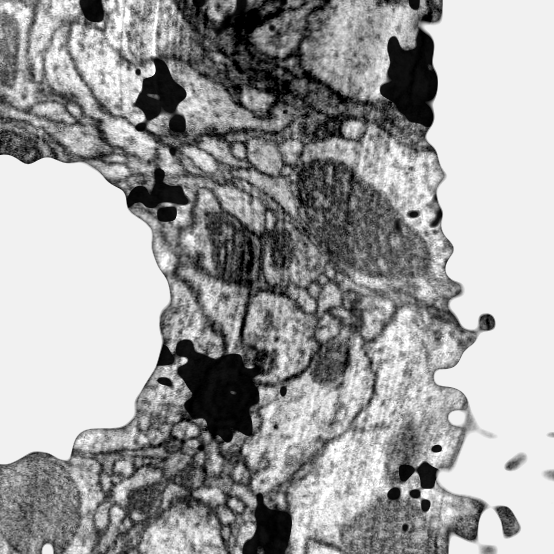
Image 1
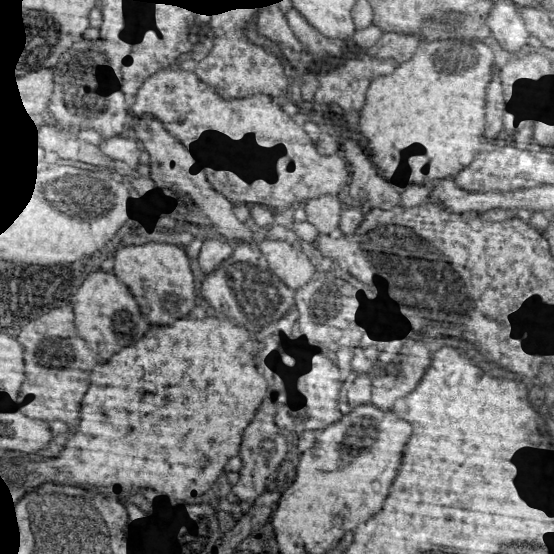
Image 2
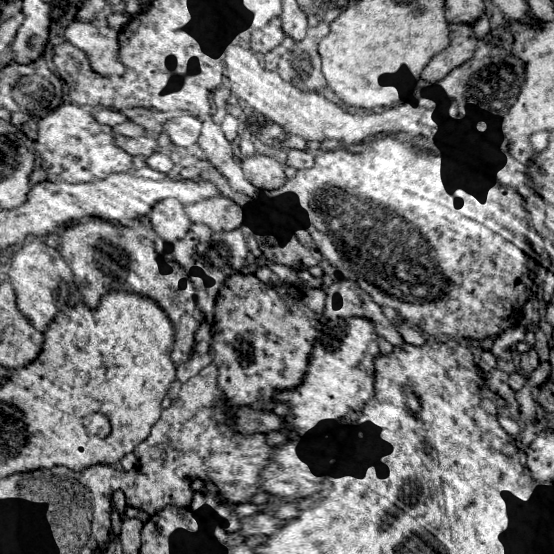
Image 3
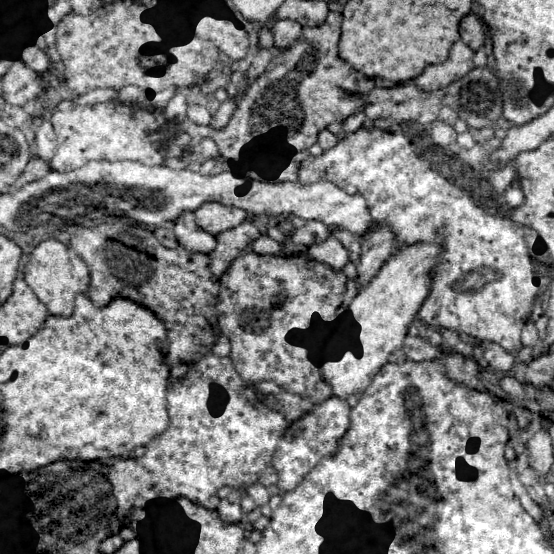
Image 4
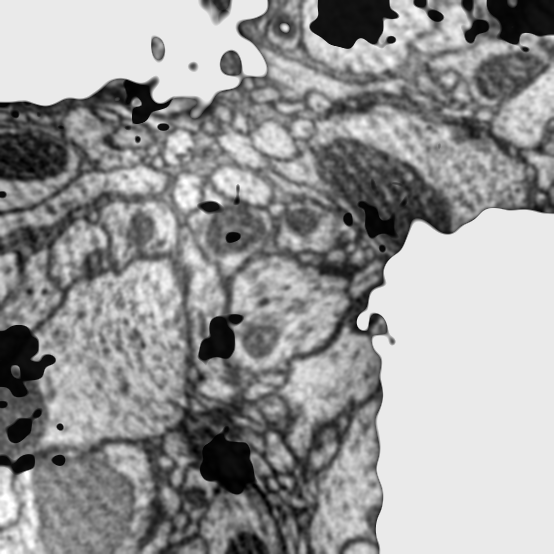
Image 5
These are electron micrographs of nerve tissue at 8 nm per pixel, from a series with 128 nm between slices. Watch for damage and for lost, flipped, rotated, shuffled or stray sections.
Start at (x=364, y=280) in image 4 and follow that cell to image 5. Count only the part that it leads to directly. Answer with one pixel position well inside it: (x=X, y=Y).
(x=376, y=273)

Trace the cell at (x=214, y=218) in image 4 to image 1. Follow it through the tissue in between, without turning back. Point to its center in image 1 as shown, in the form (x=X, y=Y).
(x=251, y=213)

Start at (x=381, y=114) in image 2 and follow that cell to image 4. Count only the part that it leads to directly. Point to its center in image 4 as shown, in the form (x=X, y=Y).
(x=408, y=16)

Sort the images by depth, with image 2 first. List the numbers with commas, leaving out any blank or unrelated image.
2, 1, 5, 3, 4

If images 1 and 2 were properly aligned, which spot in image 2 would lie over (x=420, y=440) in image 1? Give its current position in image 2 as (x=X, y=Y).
(x=465, y=506)

